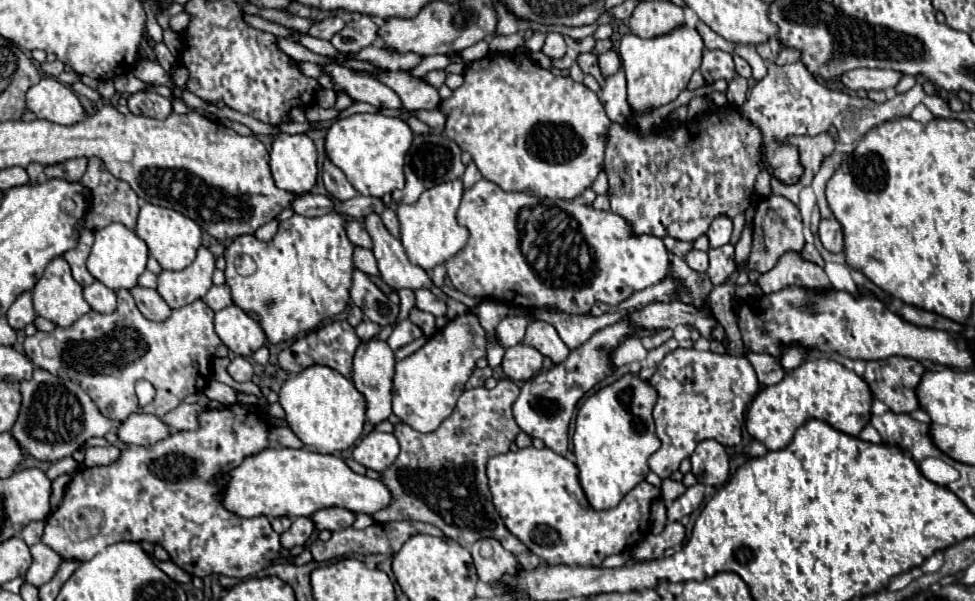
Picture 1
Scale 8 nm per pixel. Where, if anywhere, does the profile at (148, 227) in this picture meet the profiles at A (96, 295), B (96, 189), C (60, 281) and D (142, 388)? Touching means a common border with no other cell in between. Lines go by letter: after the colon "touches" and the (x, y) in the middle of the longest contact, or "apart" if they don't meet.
A: apart
B: touches (137, 218)
C: apart
D: apart

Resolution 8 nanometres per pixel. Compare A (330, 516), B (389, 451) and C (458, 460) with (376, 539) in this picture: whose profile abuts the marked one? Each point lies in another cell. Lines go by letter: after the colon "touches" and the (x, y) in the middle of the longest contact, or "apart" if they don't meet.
A: touches (343, 529)
B: apart
C: touches (413, 521)

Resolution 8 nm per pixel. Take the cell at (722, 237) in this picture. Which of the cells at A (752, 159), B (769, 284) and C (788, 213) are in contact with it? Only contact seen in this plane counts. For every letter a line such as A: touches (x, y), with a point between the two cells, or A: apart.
A: touches (715, 218)
B: apart
C: apart

